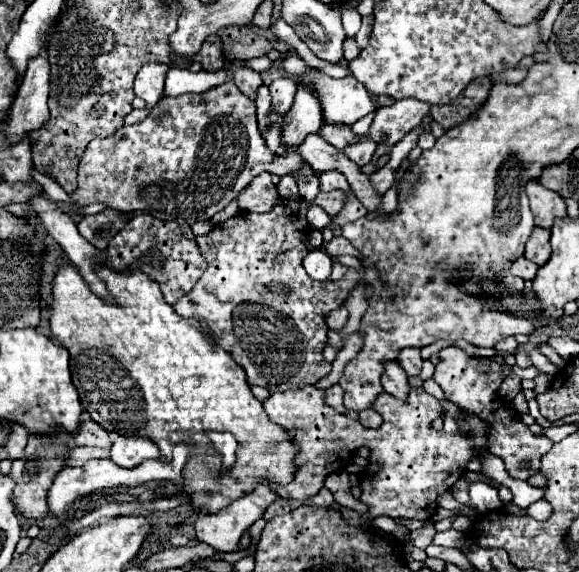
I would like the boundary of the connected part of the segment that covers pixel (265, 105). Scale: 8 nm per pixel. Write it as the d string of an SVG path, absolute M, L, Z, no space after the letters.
M266 85L258 87L258 95L256 95L256 107L258 107L258 125L260 125L260 131L268 127L268 111L270 111L270 91Z

